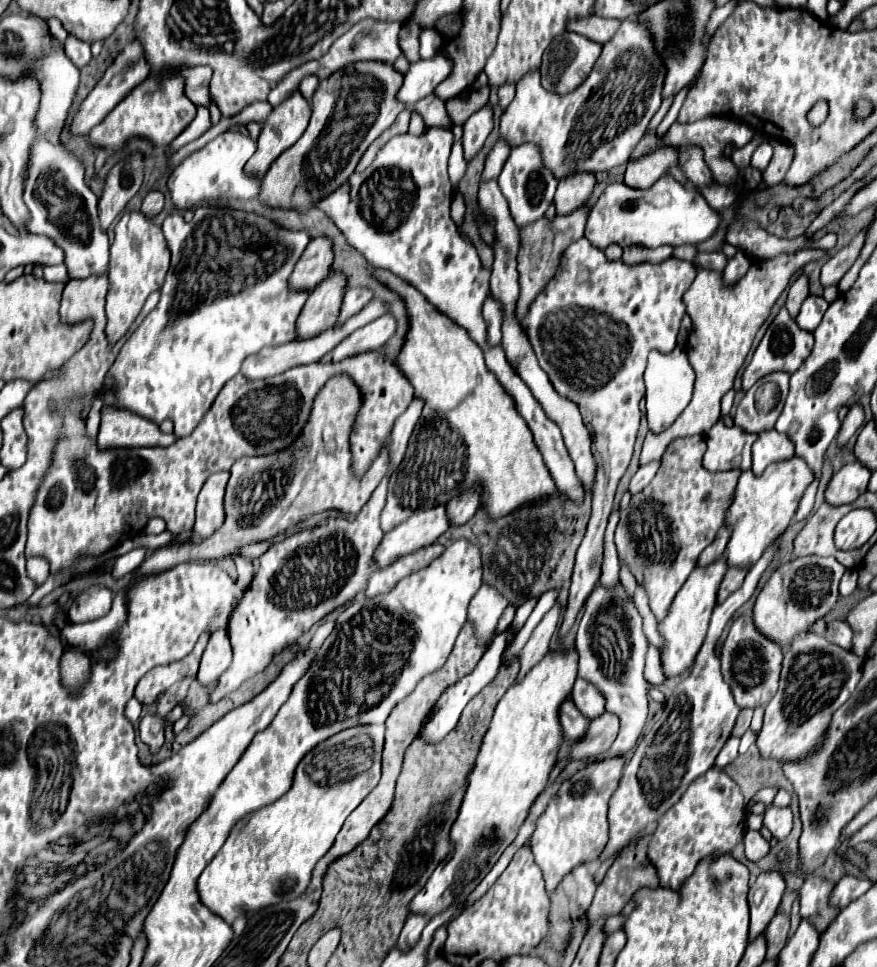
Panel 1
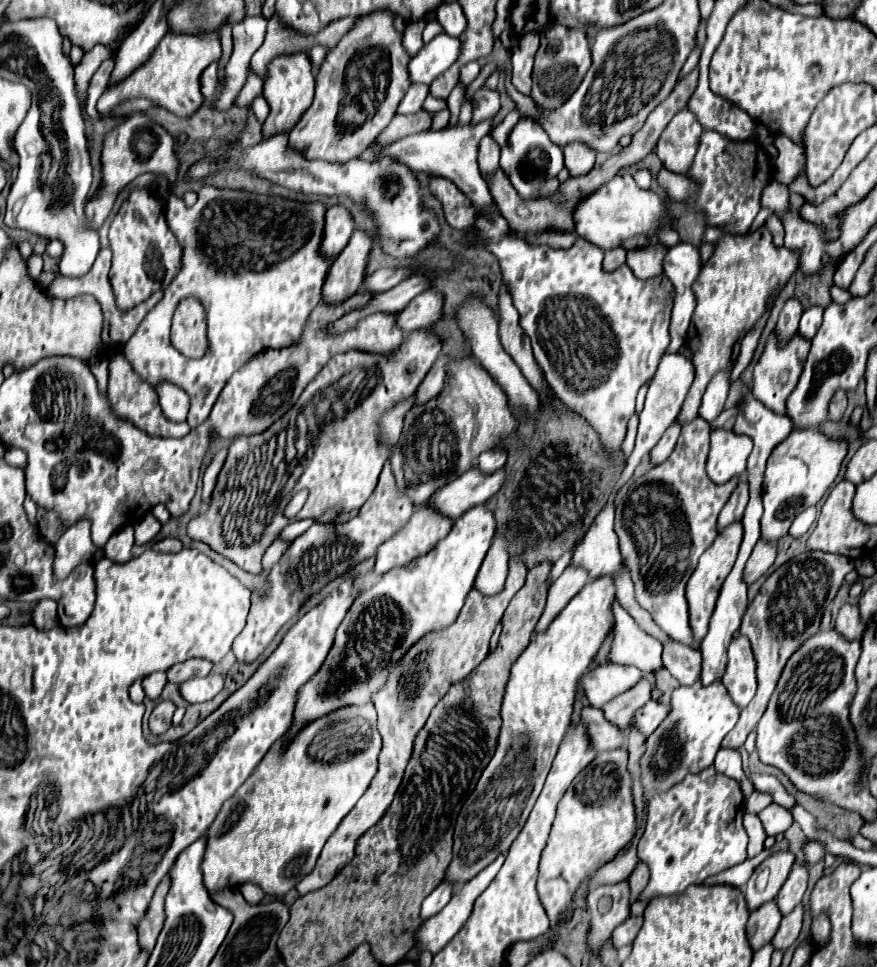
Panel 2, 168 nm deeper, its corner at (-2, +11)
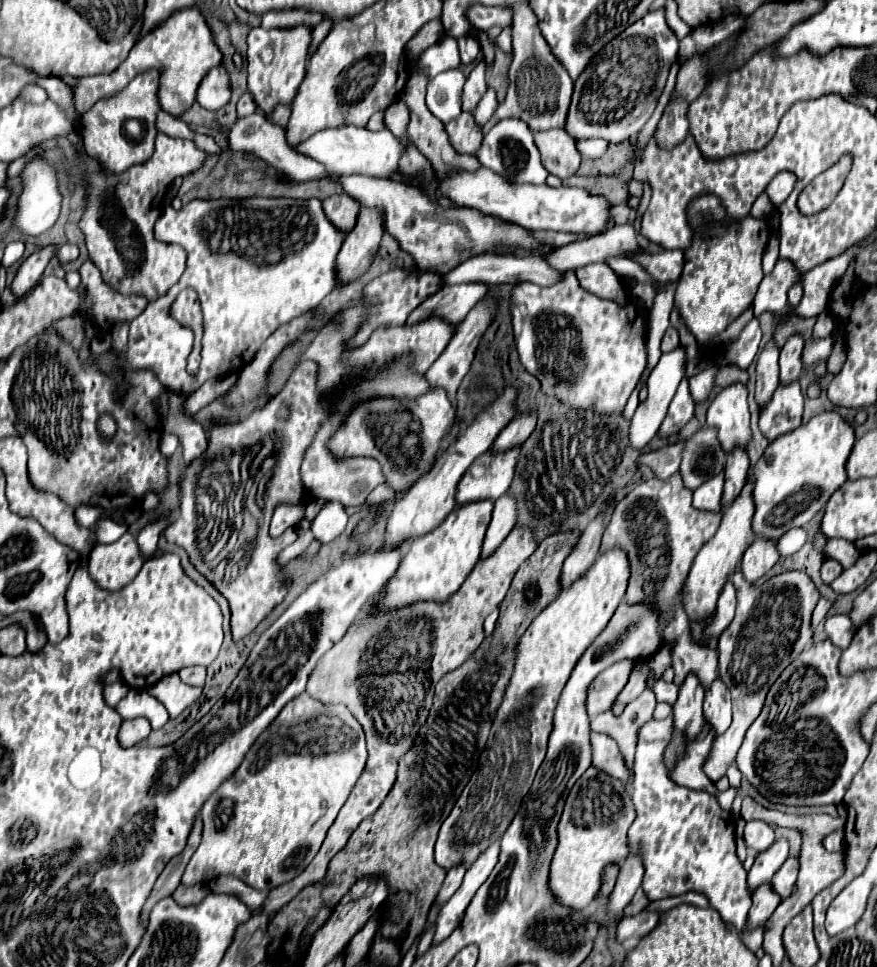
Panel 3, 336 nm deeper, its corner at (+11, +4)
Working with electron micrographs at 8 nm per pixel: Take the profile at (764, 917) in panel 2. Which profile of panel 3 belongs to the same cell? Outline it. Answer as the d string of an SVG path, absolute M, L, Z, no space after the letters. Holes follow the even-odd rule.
M763 883L753 891L753 907L749 911L749 927L757 927L763 925L773 911L777 909L777 905L781 903L779 893L773 891L771 883Z

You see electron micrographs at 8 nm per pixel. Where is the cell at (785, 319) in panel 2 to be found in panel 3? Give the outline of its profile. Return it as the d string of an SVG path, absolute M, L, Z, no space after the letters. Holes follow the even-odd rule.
M769 341L767 347L757 355L757 383L755 383L755 403L759 409L763 409L777 385L779 385L779 349L775 345L775 341Z

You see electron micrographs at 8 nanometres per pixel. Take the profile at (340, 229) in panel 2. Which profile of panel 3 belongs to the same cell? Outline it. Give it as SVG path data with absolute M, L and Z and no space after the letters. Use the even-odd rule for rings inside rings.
M347 193L331 195L323 201L323 211L325 211L327 219L331 219L335 223L335 227L339 227L339 231L343 231L343 233L347 233L355 227L359 209L361 209L361 203L355 201L353 197L349 197Z

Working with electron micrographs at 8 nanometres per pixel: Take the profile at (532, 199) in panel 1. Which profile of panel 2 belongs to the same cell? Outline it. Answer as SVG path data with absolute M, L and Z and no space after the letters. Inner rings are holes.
M520 118L520 122L516 124L516 128L508 138L508 144L502 148L500 168L510 178L510 182L524 200L536 200L540 198L540 190L544 188L544 184L556 178L558 172L564 168L562 148L556 146L534 120Z

